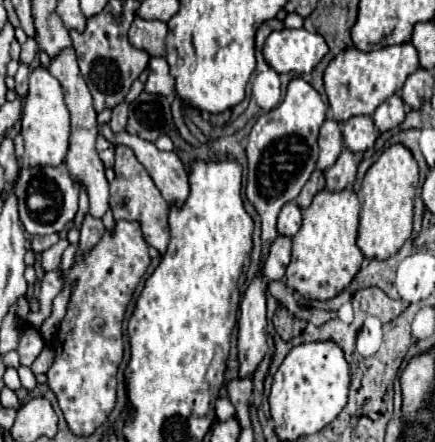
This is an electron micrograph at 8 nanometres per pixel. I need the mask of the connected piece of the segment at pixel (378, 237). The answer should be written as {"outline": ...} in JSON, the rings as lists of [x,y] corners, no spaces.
{"outline":[[[403,144],[389,146],[367,170],[361,190],[361,216],[357,246],[367,258],[389,258],[399,252],[413,228],[413,198],[419,184],[419,166]]]}

